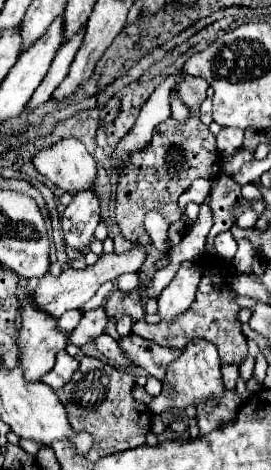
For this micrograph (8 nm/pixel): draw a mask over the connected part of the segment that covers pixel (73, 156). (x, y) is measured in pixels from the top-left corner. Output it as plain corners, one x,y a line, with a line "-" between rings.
63,139
51,149
35,155
33,165
67,193
93,189
97,183
97,167
85,145
77,139

